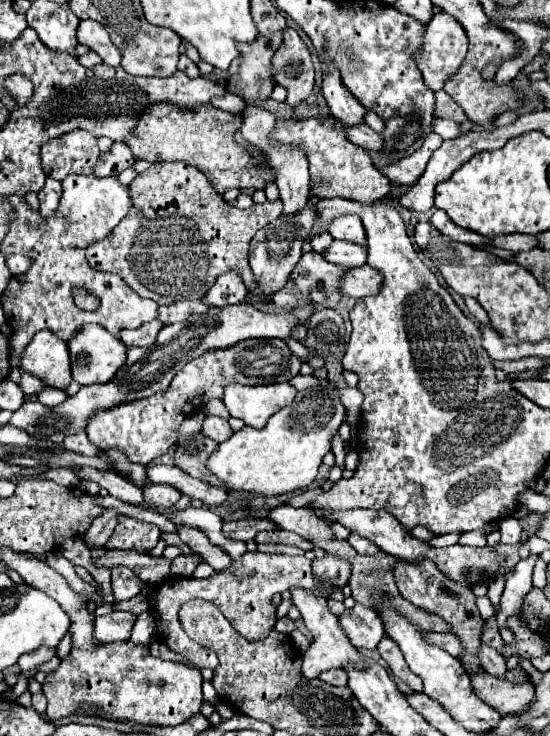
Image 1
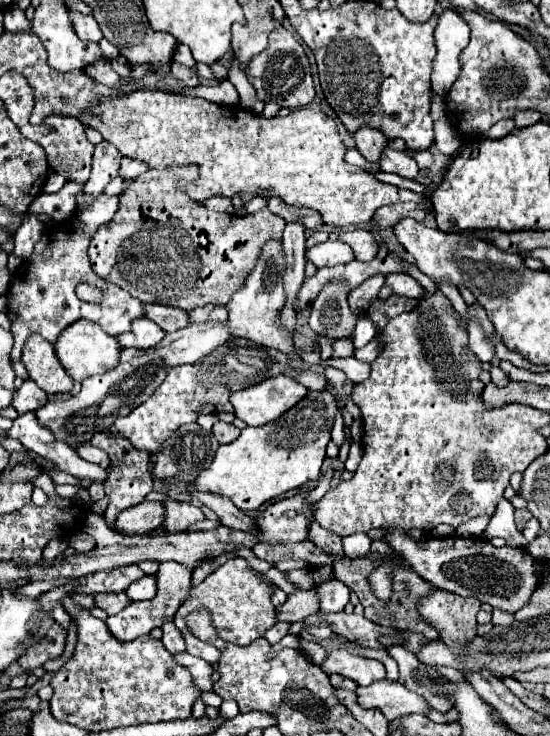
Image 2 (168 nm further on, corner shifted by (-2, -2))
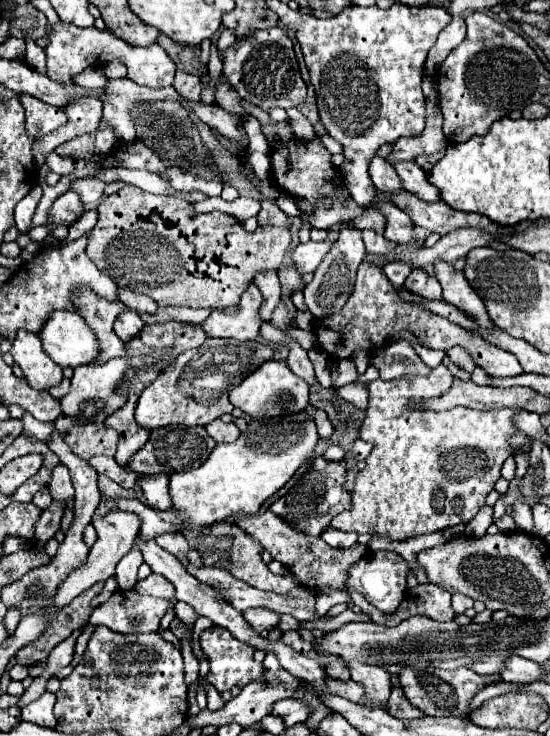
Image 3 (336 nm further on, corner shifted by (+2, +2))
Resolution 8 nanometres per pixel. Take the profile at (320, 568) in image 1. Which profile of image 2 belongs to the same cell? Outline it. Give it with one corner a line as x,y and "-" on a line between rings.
296,590
288,600
276,608
278,622
302,622
306,616
318,612
318,594
316,590

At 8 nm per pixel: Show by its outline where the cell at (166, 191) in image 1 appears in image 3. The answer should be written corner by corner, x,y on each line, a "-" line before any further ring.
126,184
116,194
106,196
98,206
98,224
90,230
86,254
96,268
106,272
106,276
110,276
120,288
152,296
160,306
228,308
238,304
240,294
250,286
258,272
278,270
282,266
290,240
292,234
288,228
258,226
254,232
248,232
230,214
216,210
198,214
194,206
182,198
148,194

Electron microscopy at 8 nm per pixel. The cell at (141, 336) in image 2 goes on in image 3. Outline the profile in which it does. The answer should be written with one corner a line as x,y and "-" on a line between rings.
128,310
128,312
122,312
118,316
118,320
114,322
114,332
118,334
118,338
122,342
130,342
132,338
136,338
142,332
144,326
146,326
144,320
136,312

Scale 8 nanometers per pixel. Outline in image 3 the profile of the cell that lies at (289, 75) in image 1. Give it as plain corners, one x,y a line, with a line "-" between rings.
274,26
260,32
254,32
250,38
236,40
224,54
224,70
222,70
232,88
250,104
256,104
262,110
268,108
292,108
304,102
306,98
306,84
300,76
298,60
294,56
292,40
288,38
286,30

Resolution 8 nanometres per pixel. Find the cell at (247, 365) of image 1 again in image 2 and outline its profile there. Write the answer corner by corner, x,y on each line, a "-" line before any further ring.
232,338
230,344
222,344
222,348
216,348
210,356
198,360
198,364
172,368
166,380
156,388
154,396
150,396
128,416
118,418
114,422
114,432
112,426
108,428
108,432
128,438
138,450
148,450
150,454
156,454
162,442
172,432
176,432
180,426
188,422
196,422
196,418
202,412
204,414
232,412
232,404
228,400
232,390
238,388
242,390
270,376
284,374
286,368
288,368
288,358
280,350
264,348
244,338

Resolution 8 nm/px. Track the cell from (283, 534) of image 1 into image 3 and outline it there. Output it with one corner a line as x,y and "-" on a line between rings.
266,510
264,514
254,514
254,516
238,516
234,522
246,532
250,534
256,542
260,542
260,546
272,554
274,560
282,562
292,574
296,574
296,578
300,580
302,586
306,588
316,588
316,590
326,590
326,588
342,588
348,580
348,570
352,564
356,564
362,554
366,552
364,544
356,544
354,548
332,548
328,546
322,538
308,538
306,534
290,528
288,524
284,524
282,520
276,520
278,516
274,516
270,510

